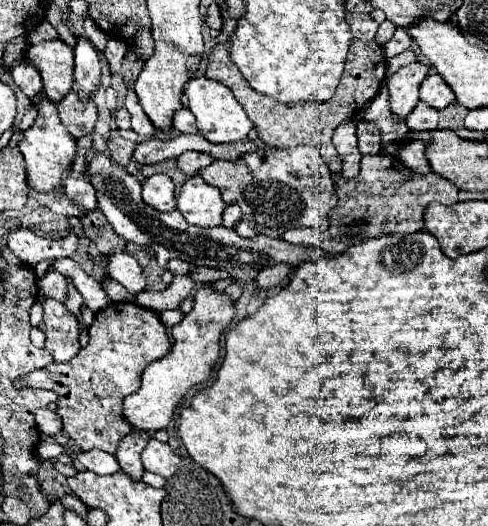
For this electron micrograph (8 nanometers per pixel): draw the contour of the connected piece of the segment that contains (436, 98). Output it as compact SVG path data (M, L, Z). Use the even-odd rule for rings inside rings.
M431 73L421 85L421 99L441 111L455 101L455 93L437 73Z

